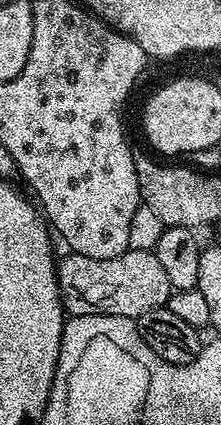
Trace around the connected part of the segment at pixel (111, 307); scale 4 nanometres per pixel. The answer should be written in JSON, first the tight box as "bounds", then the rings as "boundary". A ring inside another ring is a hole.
{"bounds":[57,249,173,320],"boundary":[[[128,249],[123,255],[109,260],[93,259],[74,252],[67,253],[67,256],[58,260],[57,283],[61,291],[61,304],[66,314],[72,317],[103,314],[137,320],[147,311],[164,308],[173,292],[158,257],[152,253],[152,250],[146,249]]]}

